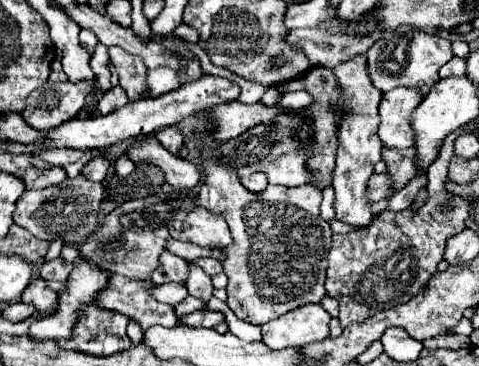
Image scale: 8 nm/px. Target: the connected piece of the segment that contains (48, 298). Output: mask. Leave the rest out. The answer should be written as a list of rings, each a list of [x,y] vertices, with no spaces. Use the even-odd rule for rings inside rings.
[[[35,278],[35,280],[25,288],[25,292],[23,292],[23,296],[21,296],[21,302],[35,306],[37,312],[51,312],[51,310],[55,308],[55,304],[57,304],[57,294],[47,288],[45,280]]]

